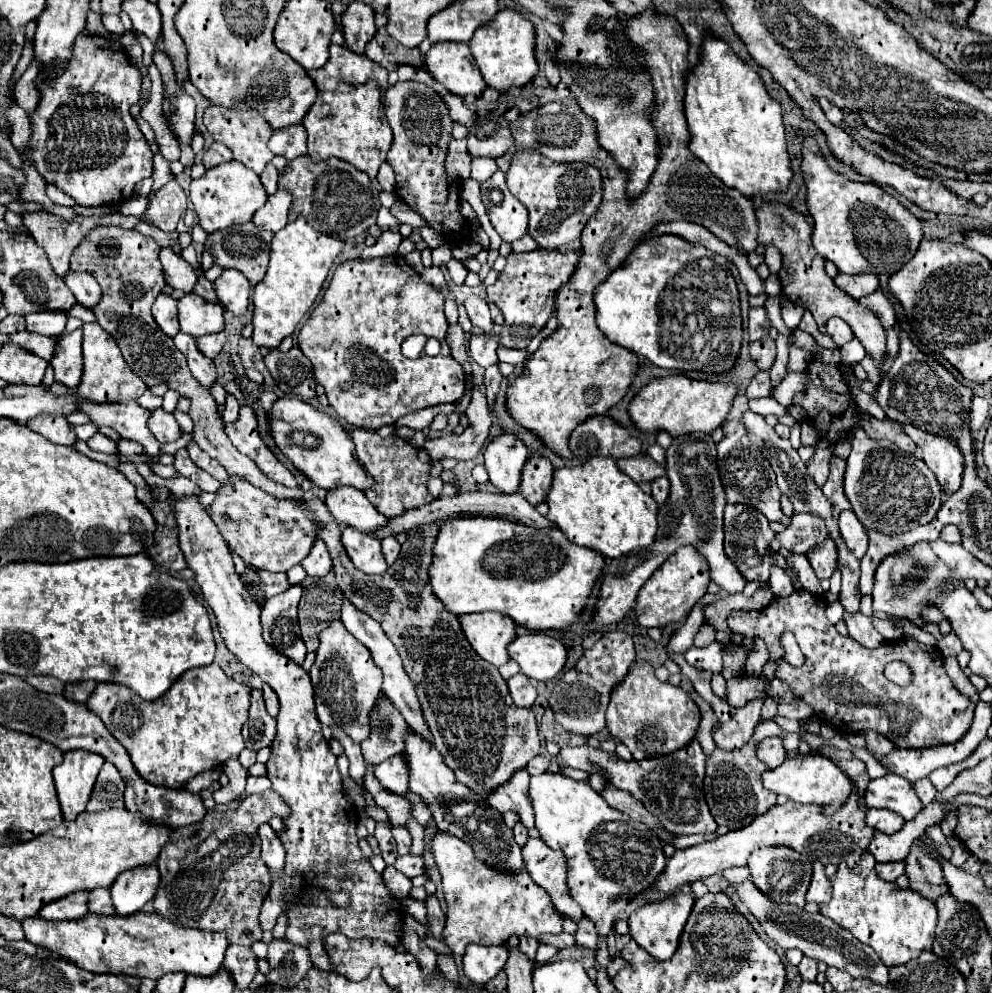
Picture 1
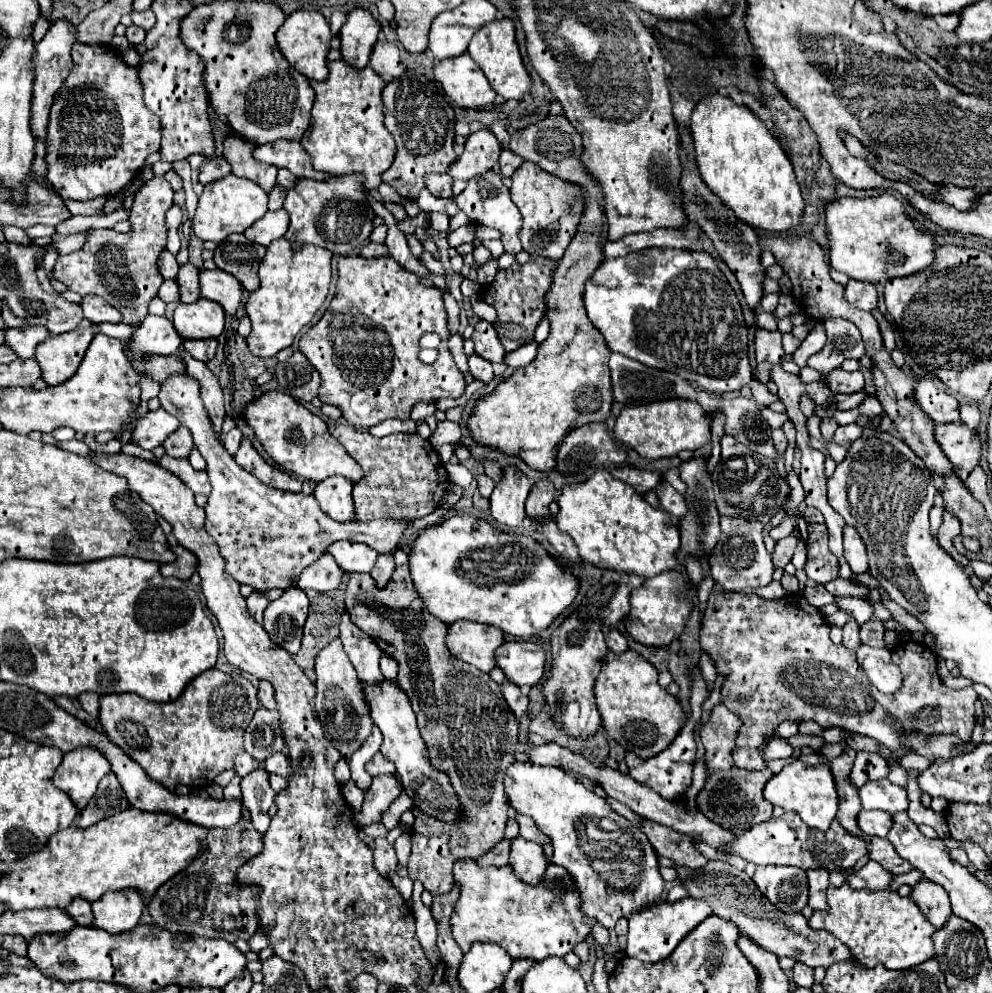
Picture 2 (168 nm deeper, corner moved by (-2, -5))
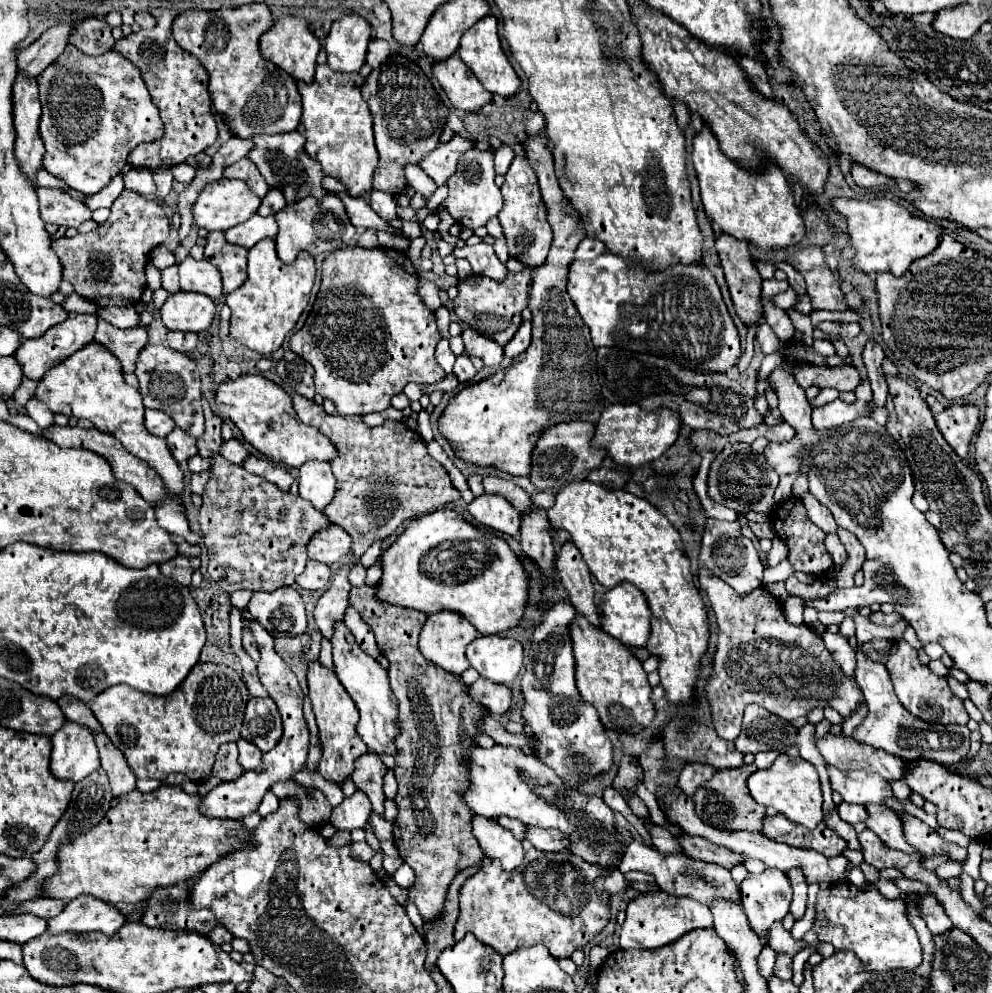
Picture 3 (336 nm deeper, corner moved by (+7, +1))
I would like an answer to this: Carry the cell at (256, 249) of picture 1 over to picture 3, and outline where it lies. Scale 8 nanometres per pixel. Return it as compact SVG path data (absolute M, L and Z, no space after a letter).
M210 232L204 258L214 264L222 274L224 294L234 292L246 282L246 254L248 250L230 244L224 232Z

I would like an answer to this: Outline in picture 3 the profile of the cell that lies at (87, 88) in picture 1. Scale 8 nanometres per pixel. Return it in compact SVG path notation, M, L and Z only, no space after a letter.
M66 48L62 56L58 56L38 78L40 84L40 102L42 102L42 118L40 118L40 134L46 146L42 166L56 178L64 180L64 184L82 194L100 192L114 174L118 174L128 154L142 142L160 140L164 134L162 120L158 116L158 108L152 104L148 88L138 72L138 66L126 60L120 52L106 52L102 56L82 56L78 48Z

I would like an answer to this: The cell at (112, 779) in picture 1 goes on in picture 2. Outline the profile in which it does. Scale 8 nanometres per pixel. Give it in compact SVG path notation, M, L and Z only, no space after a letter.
M109 772L97 786L97 792L89 800L89 804L79 814L77 826L89 828L91 824L97 824L99 820L105 820L113 814L119 814L121 810L129 808L127 796L113 772Z

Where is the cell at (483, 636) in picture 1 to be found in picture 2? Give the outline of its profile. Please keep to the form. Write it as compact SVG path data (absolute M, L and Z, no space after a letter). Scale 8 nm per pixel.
M457 620L447 626L445 644L453 658L489 674L495 668L495 660L491 658L491 654L503 644L503 632L495 626Z

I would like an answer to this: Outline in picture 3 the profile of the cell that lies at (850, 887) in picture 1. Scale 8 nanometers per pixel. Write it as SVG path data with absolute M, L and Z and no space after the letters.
M842 880L822 888L818 892L812 932L816 932L818 940L830 942L836 950L852 950L868 972L896 968L914 970L922 962L922 946L906 916L906 902L902 898L884 898L874 884L862 890L848 880Z

